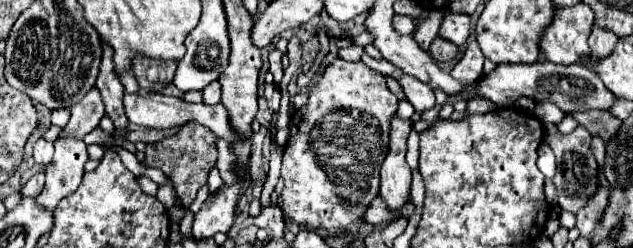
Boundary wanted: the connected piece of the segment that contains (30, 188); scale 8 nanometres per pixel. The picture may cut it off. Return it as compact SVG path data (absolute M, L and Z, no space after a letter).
M37 172L37 174L35 174L33 178L29 178L29 182L21 188L21 194L35 198L37 194L41 194L41 190L43 190L43 172Z

